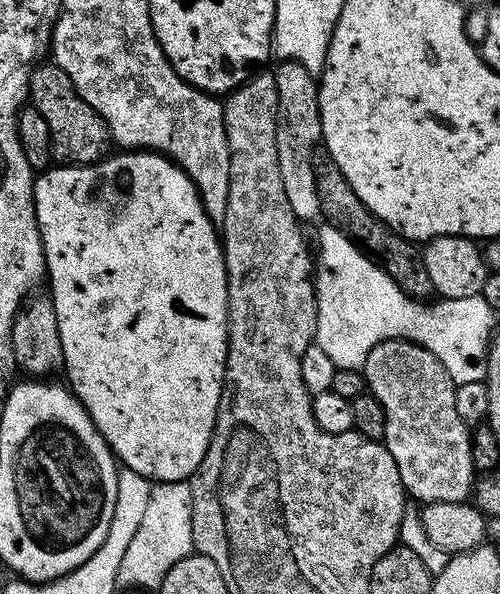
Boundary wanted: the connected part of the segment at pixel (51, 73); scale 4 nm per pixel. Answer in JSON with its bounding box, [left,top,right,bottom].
[29,64,112,164]

